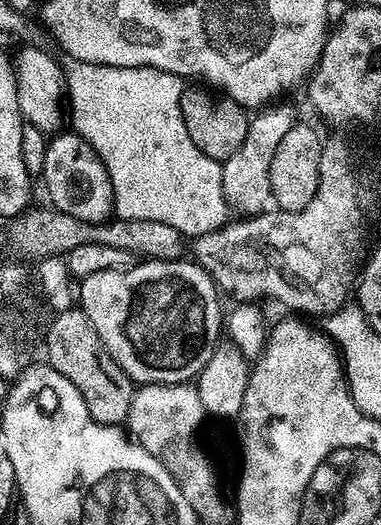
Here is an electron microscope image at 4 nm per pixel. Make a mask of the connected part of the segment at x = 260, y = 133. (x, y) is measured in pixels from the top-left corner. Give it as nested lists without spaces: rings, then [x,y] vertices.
[[[288,108],[274,109],[257,111],[249,119],[246,142],[242,142],[238,154],[230,154],[230,158],[223,161],[222,164],[222,190],[224,191],[224,200],[228,203],[229,209],[233,213],[239,214],[244,218],[261,216],[263,212],[271,212],[276,208],[276,199],[270,190],[270,162],[274,159],[274,150],[278,150],[278,142],[282,142],[282,137],[285,136],[286,130],[292,128],[294,117],[292,117],[292,112]]]

